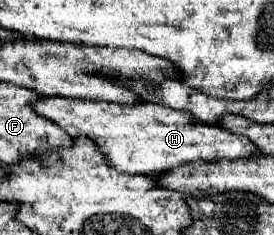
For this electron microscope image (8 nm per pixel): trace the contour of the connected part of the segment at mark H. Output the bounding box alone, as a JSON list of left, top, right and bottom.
[31,98,257,176]

